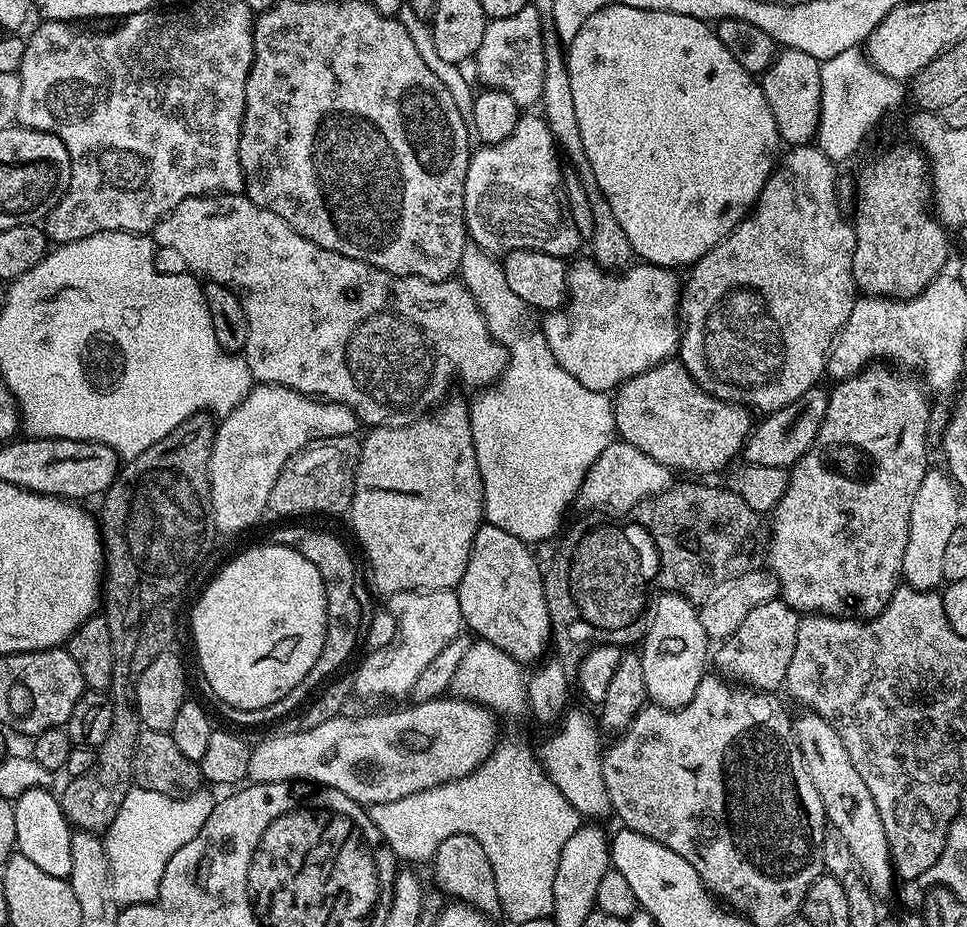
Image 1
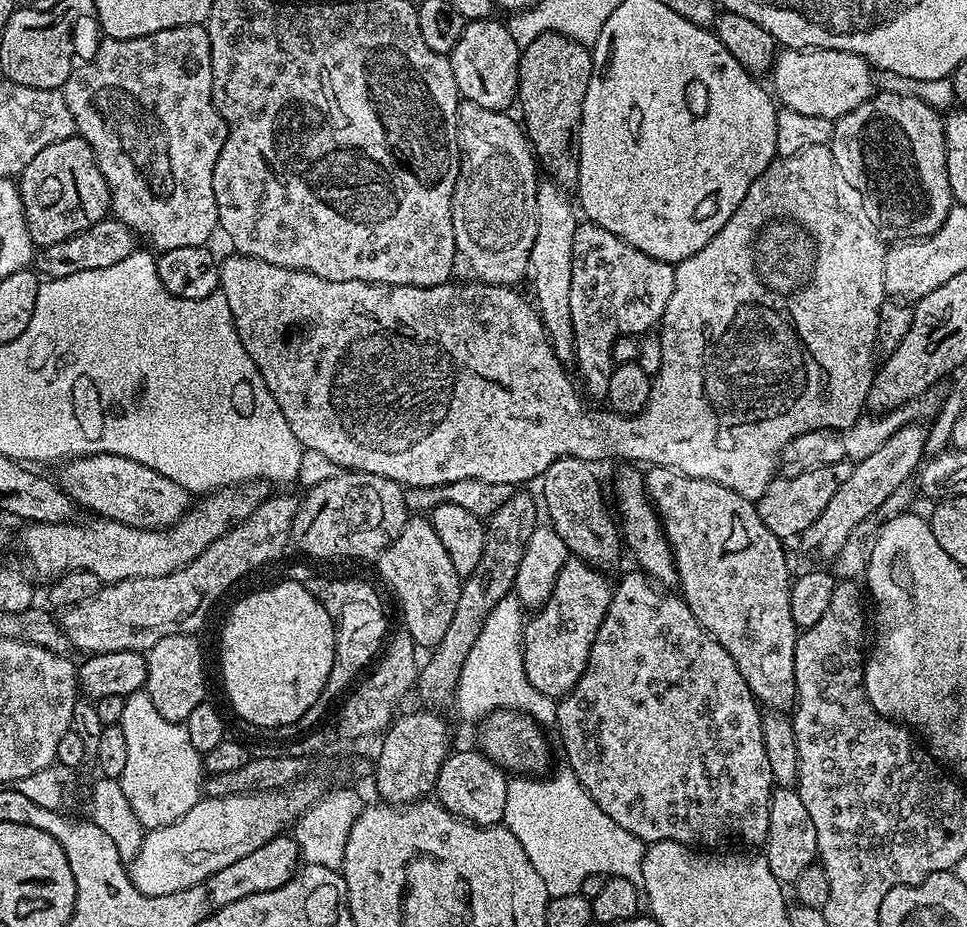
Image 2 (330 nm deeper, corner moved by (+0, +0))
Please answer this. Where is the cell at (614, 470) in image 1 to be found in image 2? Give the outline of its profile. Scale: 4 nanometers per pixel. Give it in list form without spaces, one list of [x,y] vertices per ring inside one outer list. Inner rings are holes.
[[[939,387],[929,388],[924,395],[911,400],[909,404],[903,404],[901,408],[895,408],[883,414],[861,414],[849,428],[839,430],[823,428],[795,436],[784,448],[783,463],[788,463],[787,471],[793,473],[830,466],[834,462],[843,460],[855,462],[862,458],[870,458],[870,454],[874,454],[874,450],[878,450],[878,446],[882,446],[882,442],[886,442],[890,434],[902,430],[902,426],[907,424],[923,421],[925,419],[923,416],[931,417],[940,407],[941,401],[941,389]]]

